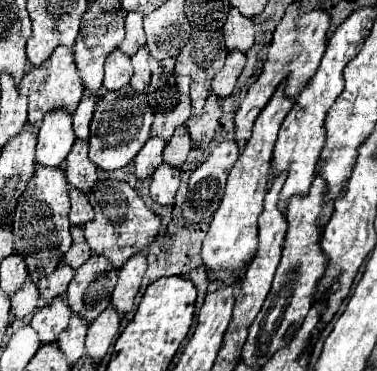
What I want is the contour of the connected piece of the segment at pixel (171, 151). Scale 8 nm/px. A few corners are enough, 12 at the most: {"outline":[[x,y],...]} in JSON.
{"outline":[[182,125],[162,153],[164,163],[180,167],[186,161],[192,139]]}

